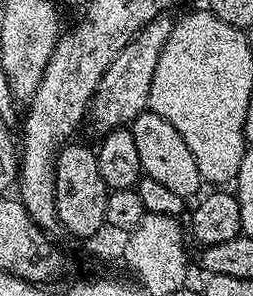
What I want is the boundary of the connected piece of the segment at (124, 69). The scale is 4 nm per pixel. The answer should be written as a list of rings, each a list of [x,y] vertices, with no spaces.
[[[169,16],[151,20],[151,24],[144,26],[127,44],[127,48],[123,48],[119,56],[111,60],[111,68],[103,72],[91,103],[91,122],[93,118],[101,132],[128,127],[140,114],[146,113],[151,80],[155,76],[155,64],[159,64],[163,44],[167,44],[167,36],[171,36],[174,25],[174,19]]]

